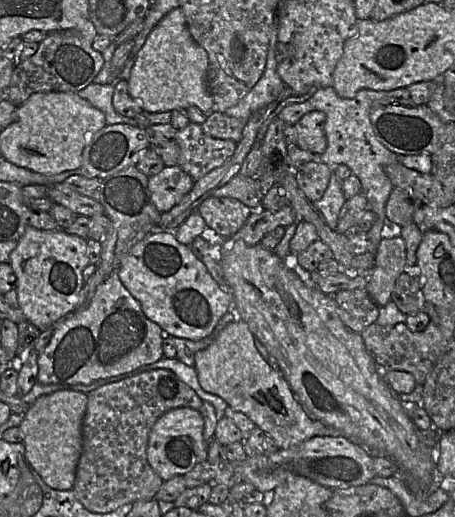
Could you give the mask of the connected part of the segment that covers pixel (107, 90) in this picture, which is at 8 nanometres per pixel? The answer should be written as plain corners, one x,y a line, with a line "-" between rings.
92,82
77,93
81,98
87,100
92,106
104,113
106,126
121,123
137,126
137,122
134,119
115,111
113,107
114,90
115,83
97,84

